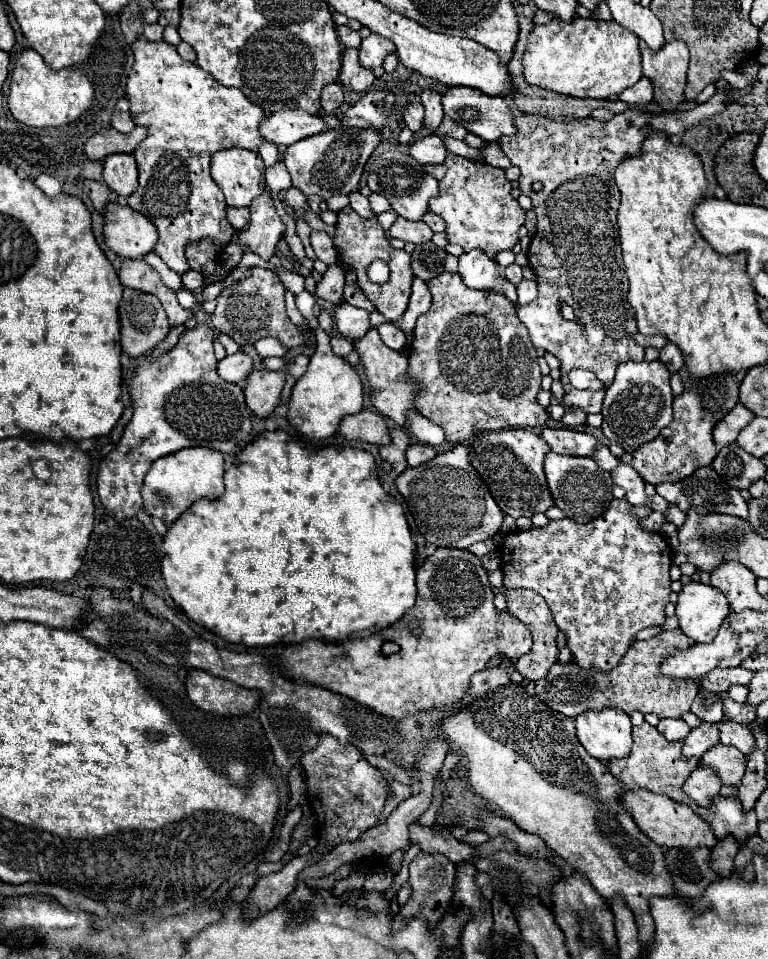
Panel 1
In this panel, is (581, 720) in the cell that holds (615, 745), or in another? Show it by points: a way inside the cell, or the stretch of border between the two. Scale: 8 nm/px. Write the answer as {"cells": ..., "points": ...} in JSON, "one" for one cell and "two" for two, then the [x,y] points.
{"cells":"one","points":[[615,741],[590,731]]}

